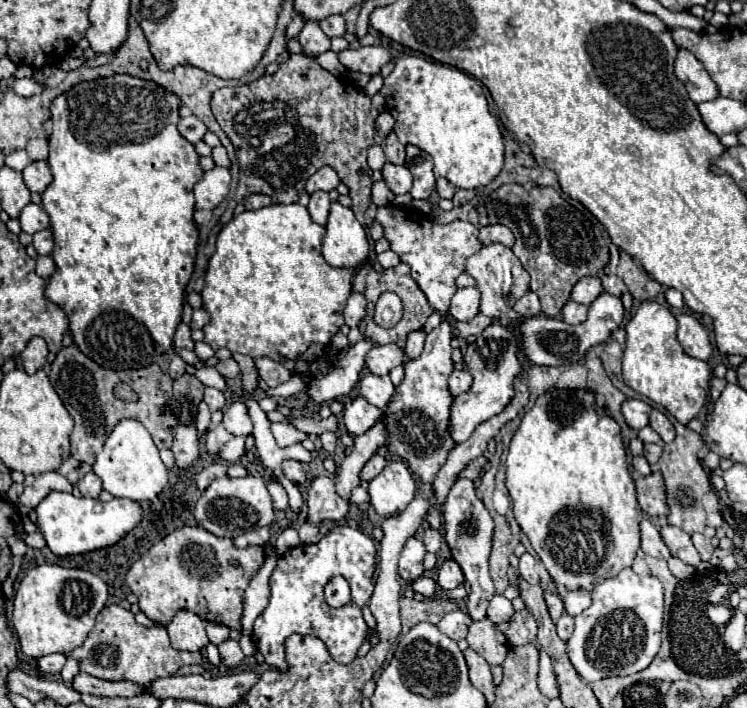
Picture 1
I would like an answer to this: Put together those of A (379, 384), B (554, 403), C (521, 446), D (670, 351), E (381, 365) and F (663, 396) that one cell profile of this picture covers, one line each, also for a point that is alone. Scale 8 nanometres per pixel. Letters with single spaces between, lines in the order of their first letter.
A
B C
D F
E

